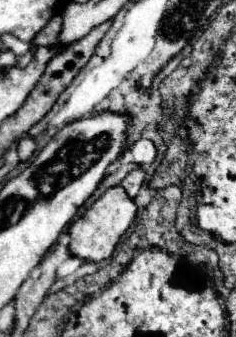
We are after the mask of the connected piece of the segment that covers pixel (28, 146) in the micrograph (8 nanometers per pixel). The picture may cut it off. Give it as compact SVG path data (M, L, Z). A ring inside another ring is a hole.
M24 137L24 139L20 139L18 145L16 145L16 151L18 151L20 161L28 161L28 159L32 157L32 153L36 151L36 143L34 143L34 139L32 139L32 137Z

